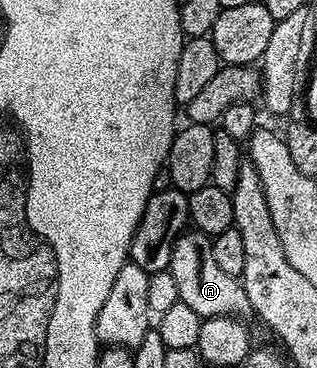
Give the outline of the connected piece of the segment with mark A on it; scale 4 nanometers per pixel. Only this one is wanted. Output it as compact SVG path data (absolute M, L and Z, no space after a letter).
M183 231L172 247L172 259L168 272L176 279L176 287L180 290L178 300L188 303L196 315L207 317L233 317L251 312L248 295L244 291L241 280L225 273L216 264L212 256L212 238L206 233Z

